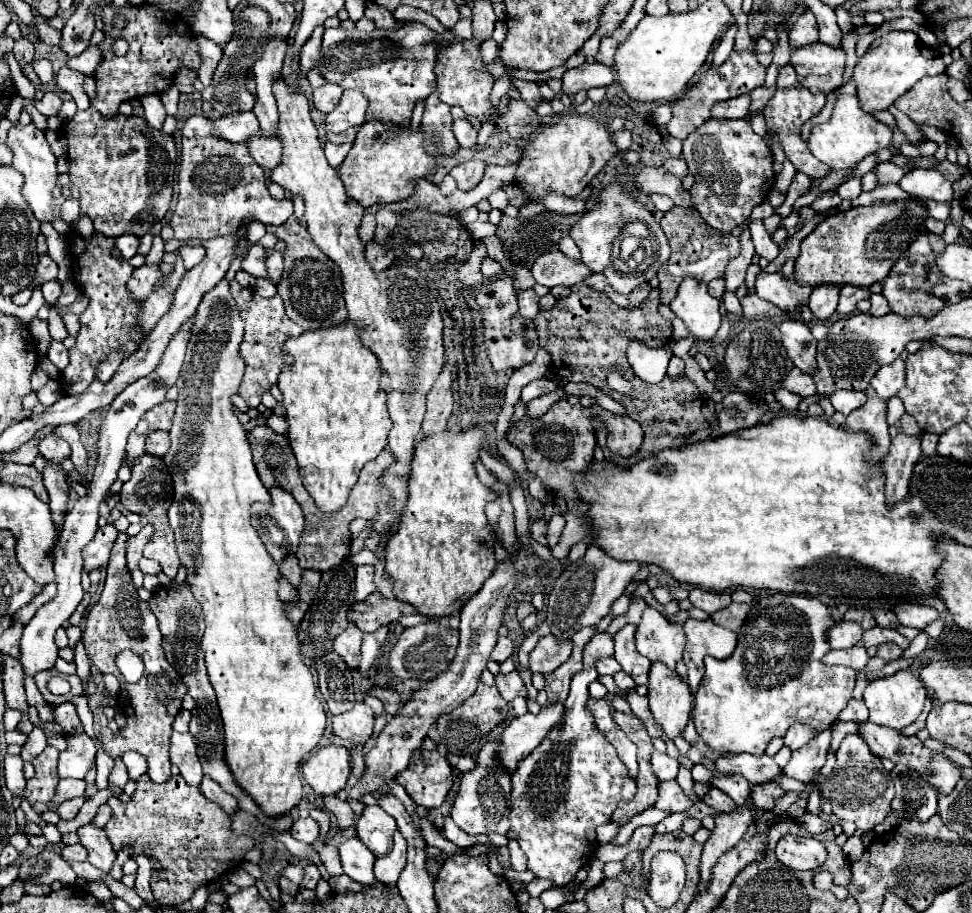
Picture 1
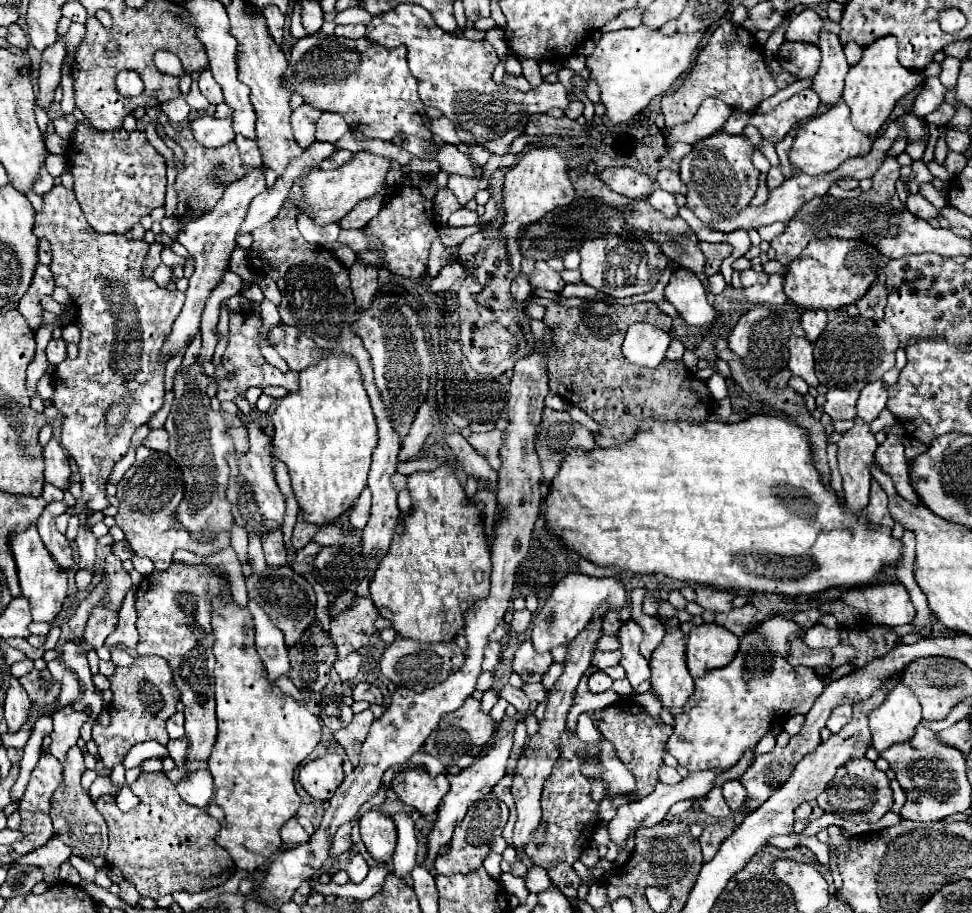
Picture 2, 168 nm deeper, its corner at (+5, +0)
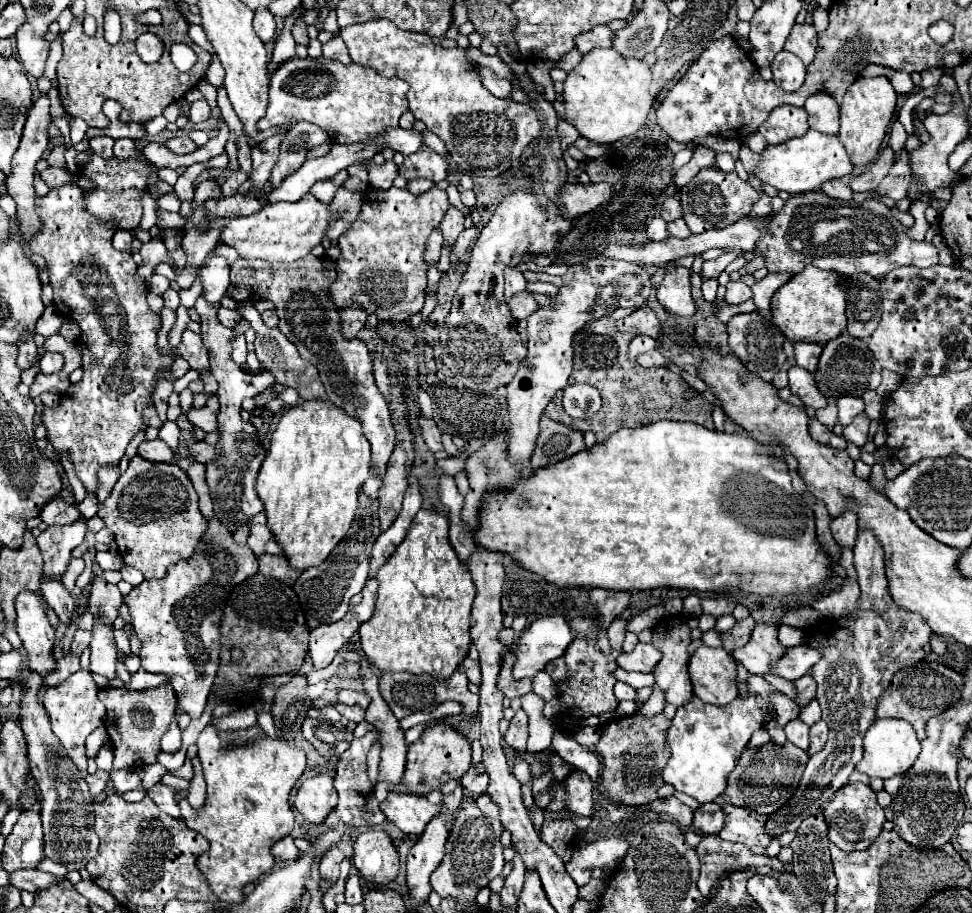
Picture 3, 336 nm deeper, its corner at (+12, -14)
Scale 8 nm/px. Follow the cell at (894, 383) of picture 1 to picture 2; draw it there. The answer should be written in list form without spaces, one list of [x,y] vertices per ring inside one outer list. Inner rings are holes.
[[[881,380],[871,382],[861,390],[861,396],[857,402],[857,418],[871,424],[885,408],[885,404],[887,404],[887,390],[883,390],[883,382]]]

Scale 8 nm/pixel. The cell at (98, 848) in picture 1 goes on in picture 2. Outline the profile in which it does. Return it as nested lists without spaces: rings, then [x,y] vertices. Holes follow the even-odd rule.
[[[73,746],[67,752],[67,764],[63,766],[63,780],[59,788],[55,790],[51,798],[51,820],[55,828],[55,836],[65,842],[75,856],[81,856],[95,866],[105,866],[105,850],[107,850],[107,824],[101,812],[97,812],[89,792],[81,786],[81,776],[85,772],[85,762],[83,762],[83,752],[79,746]]]

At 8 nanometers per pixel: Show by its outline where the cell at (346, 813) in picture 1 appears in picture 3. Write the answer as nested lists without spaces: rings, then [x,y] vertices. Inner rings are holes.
[[[330,848],[322,858],[320,858],[320,876],[328,878],[332,882],[338,880],[340,874],[340,862],[344,860],[344,854],[340,848]]]

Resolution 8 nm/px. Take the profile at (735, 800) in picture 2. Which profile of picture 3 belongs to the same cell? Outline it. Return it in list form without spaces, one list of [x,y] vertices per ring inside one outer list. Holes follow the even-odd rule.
[[[722,804],[722,810],[726,816],[726,824],[720,832],[720,838],[730,842],[742,842],[748,848],[770,844],[772,838],[764,832],[766,816],[756,814],[754,810],[748,808],[728,806],[728,804]]]

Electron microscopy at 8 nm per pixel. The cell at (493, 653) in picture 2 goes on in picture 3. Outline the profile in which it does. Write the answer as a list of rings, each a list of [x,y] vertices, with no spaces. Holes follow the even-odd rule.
[[[466,656],[462,664],[466,666],[466,676],[468,676],[468,680],[474,682],[474,684],[480,684],[480,682],[482,682],[482,676],[480,676],[480,662]]]

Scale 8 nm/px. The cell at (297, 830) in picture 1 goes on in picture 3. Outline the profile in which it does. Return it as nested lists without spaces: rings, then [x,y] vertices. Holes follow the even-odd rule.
[[[284,836],[282,840],[278,840],[272,846],[272,856],[276,858],[276,862],[290,862],[298,858],[298,848],[294,844],[292,836]]]

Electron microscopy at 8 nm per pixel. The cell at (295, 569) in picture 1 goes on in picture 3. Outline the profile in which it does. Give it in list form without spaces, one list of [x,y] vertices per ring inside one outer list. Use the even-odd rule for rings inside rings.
[[[256,514],[250,522],[250,538],[248,538],[250,550],[256,556],[260,556],[260,554],[264,554],[264,546],[270,540],[274,540],[274,534],[266,524],[266,514]]]

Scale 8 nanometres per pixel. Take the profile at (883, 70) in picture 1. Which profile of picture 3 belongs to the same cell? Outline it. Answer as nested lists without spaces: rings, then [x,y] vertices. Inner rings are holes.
[[[876,76],[876,78],[858,78],[856,82],[852,82],[852,86],[848,88],[848,92],[844,94],[842,106],[840,106],[840,132],[838,138],[844,144],[850,160],[856,166],[864,166],[870,160],[874,160],[874,156],[878,154],[888,124],[892,120],[892,114],[896,110],[896,90],[890,84],[890,80],[886,76]]]

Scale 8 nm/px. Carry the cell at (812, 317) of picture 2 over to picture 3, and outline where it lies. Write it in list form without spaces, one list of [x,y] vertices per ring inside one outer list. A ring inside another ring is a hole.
[[[796,342],[794,344],[794,352],[796,352],[796,364],[814,372],[818,358],[822,354],[822,344],[814,344],[814,342]]]

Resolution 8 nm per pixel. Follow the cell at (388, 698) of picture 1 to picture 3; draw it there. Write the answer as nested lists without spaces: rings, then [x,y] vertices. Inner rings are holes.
[[[336,704],[336,708],[338,708],[338,712],[344,716],[344,718],[348,718],[348,720],[352,720],[352,722],[362,722],[364,720],[364,714],[366,714],[366,710],[364,708],[360,708],[360,706],[346,706],[346,704]]]

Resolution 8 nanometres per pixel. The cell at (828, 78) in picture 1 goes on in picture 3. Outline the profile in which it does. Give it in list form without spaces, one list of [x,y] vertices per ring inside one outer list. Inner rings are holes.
[[[784,50],[778,52],[770,68],[774,74],[776,86],[786,90],[786,92],[794,92],[804,84],[806,66],[798,56],[794,56],[790,52],[784,52]]]

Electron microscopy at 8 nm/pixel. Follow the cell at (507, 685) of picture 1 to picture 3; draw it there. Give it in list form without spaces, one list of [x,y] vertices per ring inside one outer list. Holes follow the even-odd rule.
[[[520,709],[516,712],[516,716],[510,720],[510,728],[504,734],[506,744],[518,752],[526,750],[526,740],[528,740],[528,716],[526,712]]]

